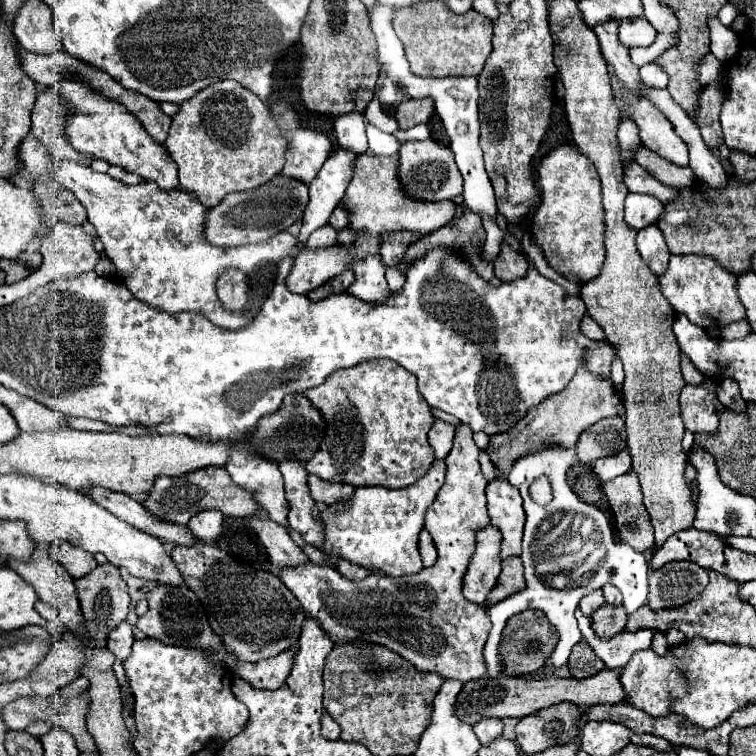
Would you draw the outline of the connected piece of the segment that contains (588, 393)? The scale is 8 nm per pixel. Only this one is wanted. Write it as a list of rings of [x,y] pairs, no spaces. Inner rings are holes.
[[[582,358],[582,368],[578,368],[574,380],[562,392],[546,398],[546,402],[538,404],[538,408],[530,408],[530,412],[518,424],[514,424],[514,428],[492,436],[492,462],[504,474],[508,474],[518,456],[522,456],[524,452],[534,452],[544,444],[560,444],[564,448],[574,448],[582,430],[606,416],[618,416],[618,406],[622,404],[622,400],[622,394],[614,390],[612,382],[602,380],[602,376],[594,376],[586,368],[586,358]]]

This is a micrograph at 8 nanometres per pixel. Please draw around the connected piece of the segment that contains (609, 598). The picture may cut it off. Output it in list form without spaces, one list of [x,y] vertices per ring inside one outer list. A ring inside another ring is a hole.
[[[606,584],[602,590],[604,590],[606,604],[612,604],[612,606],[620,606],[622,604],[622,594],[618,592],[618,588],[614,588],[612,584]]]

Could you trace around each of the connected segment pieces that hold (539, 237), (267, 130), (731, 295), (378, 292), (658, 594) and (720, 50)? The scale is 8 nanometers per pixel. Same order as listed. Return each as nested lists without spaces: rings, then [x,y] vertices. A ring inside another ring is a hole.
[[[574,144],[554,148],[538,166],[540,202],[532,216],[532,236],[544,250],[548,264],[574,284],[586,284],[598,276],[604,250],[604,208],[600,180],[594,164]]]
[[[222,80],[206,86],[180,106],[172,116],[164,146],[178,164],[180,190],[186,190],[200,204],[212,208],[226,194],[258,188],[280,174],[288,140],[282,136],[266,102],[242,84]]]
[[[672,254],[666,272],[658,276],[658,286],[662,296],[674,308],[674,312],[684,314],[692,324],[704,330],[710,330],[710,328],[720,330],[726,324],[746,318],[744,306],[736,296],[736,276],[726,272],[726,268],[722,268],[716,260],[708,256],[686,254],[680,260],[680,256]]]
[[[366,256],[364,260],[356,260],[350,270],[356,274],[356,282],[346,290],[348,294],[364,300],[382,304],[390,296],[390,288],[386,284],[384,272],[386,266],[382,264],[380,256]]]
[[[670,562],[658,570],[650,570],[648,606],[668,610],[682,606],[702,594],[708,584],[708,570],[694,562]]]
[[[710,18],[708,26],[710,26],[710,38],[712,38],[712,46],[710,46],[712,54],[722,62],[736,56],[736,52],[738,52],[738,36],[730,28],[722,26],[718,18]]]

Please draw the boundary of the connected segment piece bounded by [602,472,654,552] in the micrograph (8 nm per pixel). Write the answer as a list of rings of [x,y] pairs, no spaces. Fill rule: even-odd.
[[[634,472],[608,480],[602,486],[614,512],[620,538],[638,552],[650,550],[654,546],[654,528],[642,504],[642,490]]]

